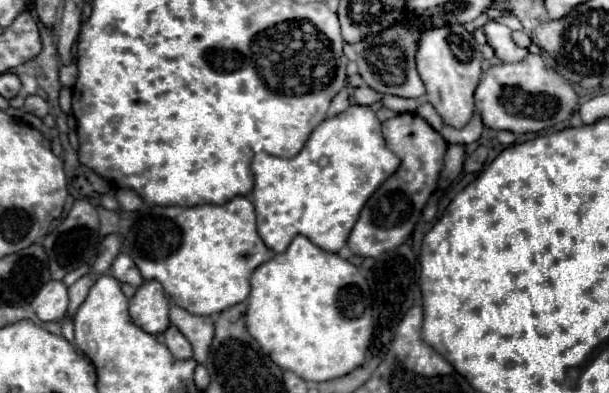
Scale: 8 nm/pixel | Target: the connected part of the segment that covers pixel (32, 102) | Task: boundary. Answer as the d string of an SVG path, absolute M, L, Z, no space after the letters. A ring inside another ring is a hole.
M33 94L33 96L27 96L23 110L25 110L25 112L31 112L31 114L35 114L35 116L39 116L39 118L45 118L47 112L49 112L49 104L47 104L45 98L41 98L39 94Z

